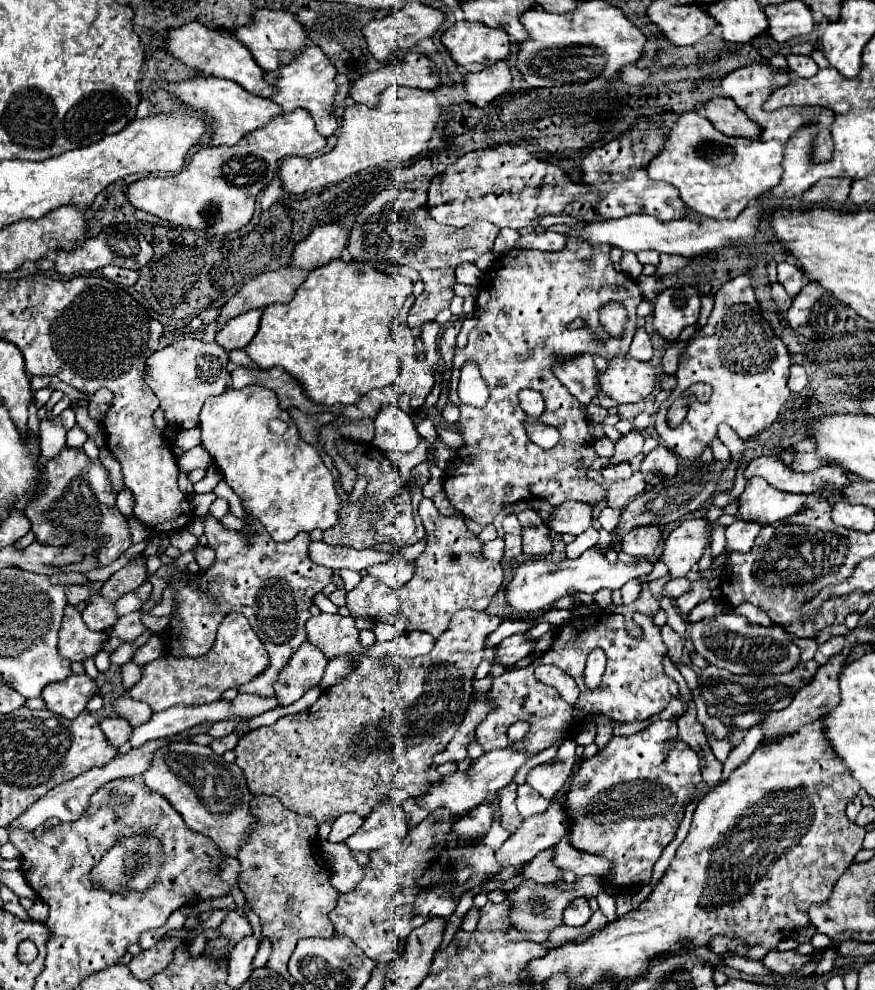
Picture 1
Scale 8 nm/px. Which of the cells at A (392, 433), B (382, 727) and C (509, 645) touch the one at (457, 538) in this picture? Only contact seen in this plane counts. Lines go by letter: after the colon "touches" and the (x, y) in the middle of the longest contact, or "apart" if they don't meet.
A: apart
B: touches (456, 613)
C: apart

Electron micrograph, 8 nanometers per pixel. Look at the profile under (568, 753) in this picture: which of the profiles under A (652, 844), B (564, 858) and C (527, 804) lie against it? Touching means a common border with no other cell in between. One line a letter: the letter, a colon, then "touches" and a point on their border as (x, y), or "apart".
A: touches (575, 770)
B: apart
C: touches (537, 791)

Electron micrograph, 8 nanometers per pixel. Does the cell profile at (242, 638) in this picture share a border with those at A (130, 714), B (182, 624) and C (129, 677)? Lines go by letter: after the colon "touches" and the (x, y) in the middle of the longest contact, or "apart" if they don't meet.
A: touches (141, 701)
B: touches (215, 640)
C: touches (138, 681)

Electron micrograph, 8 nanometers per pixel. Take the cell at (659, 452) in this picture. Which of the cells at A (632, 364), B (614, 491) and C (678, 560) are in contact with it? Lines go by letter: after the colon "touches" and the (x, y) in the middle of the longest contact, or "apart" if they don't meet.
A: apart
B: touches (644, 476)
C: apart

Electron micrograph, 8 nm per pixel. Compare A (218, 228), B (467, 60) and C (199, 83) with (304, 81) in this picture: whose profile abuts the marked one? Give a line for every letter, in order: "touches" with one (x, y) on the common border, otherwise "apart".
A: touches (310, 116)
B: apart
C: touches (277, 104)

